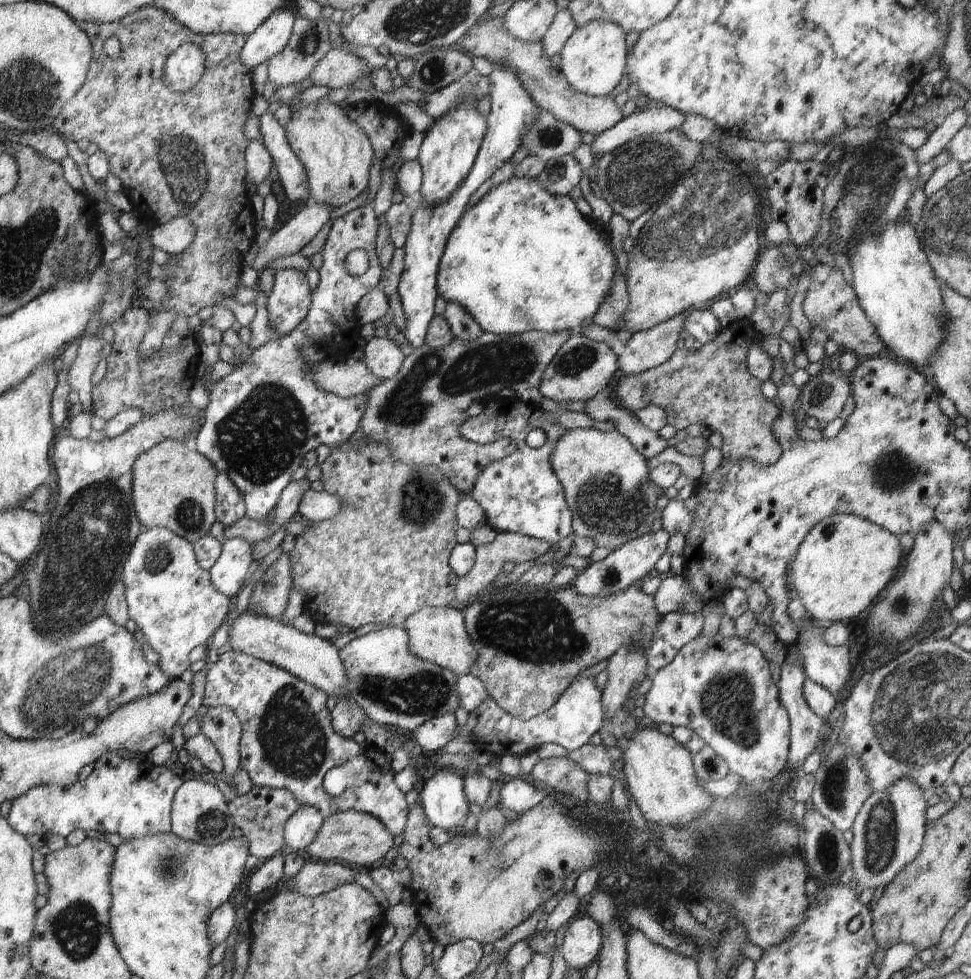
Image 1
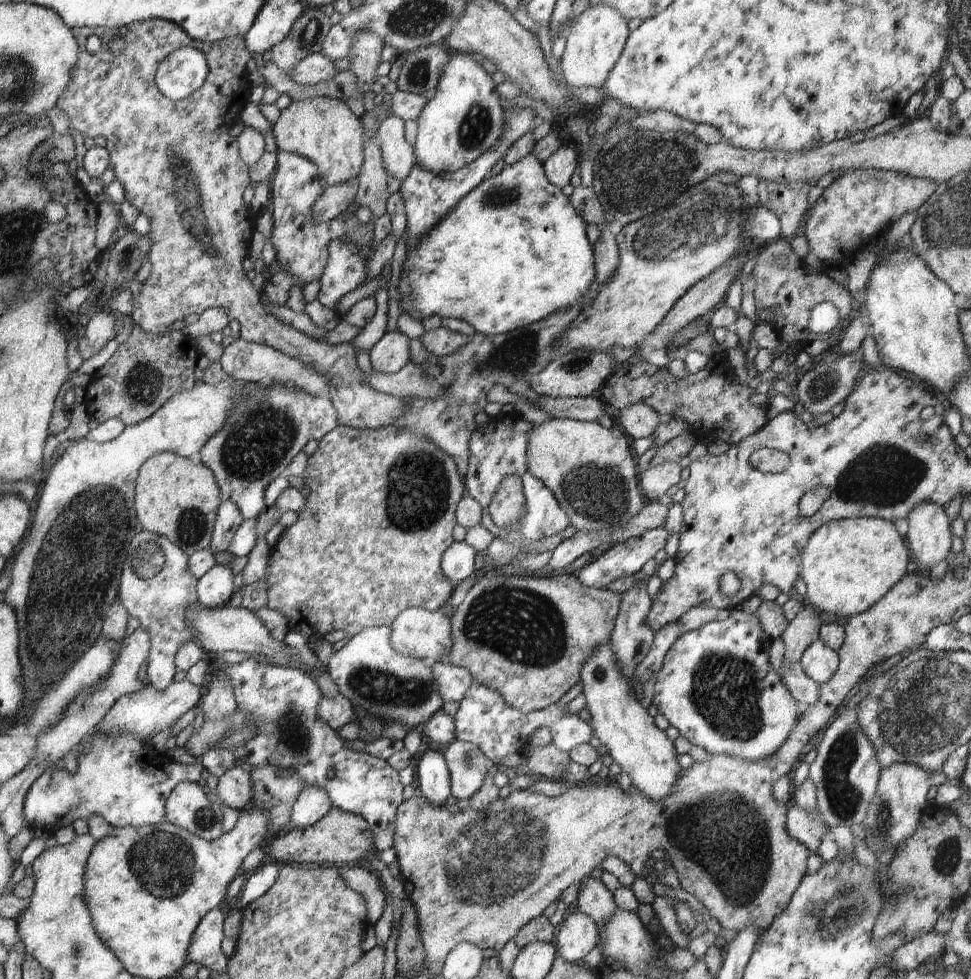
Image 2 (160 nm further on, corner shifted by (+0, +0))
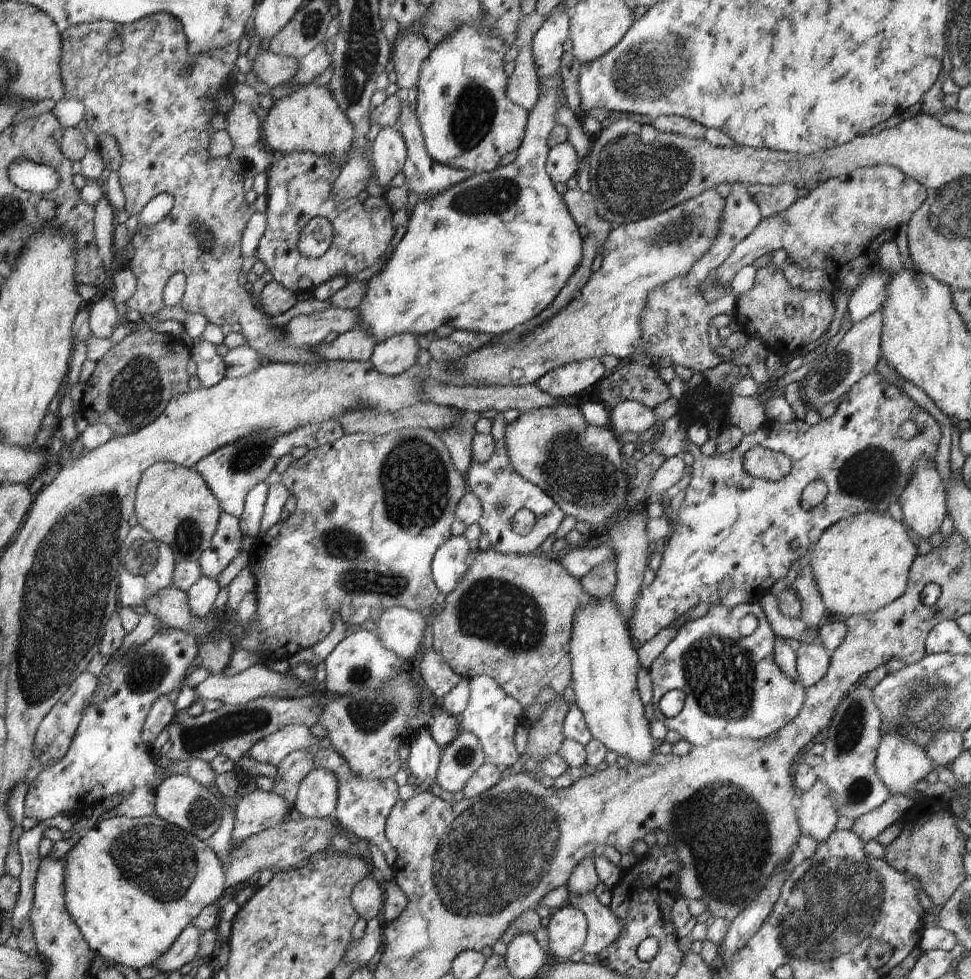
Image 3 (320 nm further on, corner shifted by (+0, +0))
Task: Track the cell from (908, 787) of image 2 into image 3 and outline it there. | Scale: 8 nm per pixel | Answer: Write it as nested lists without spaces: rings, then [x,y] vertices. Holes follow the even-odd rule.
[[[886,729],[877,748],[875,765],[891,795],[906,795],[919,780],[934,771],[925,750],[896,729]]]

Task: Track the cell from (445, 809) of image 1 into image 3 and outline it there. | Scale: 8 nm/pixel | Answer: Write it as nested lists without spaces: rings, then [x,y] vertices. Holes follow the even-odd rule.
[[[428,727],[419,728],[415,739],[410,742],[408,756],[408,772],[418,787],[424,789],[436,783],[442,749],[434,740]]]

